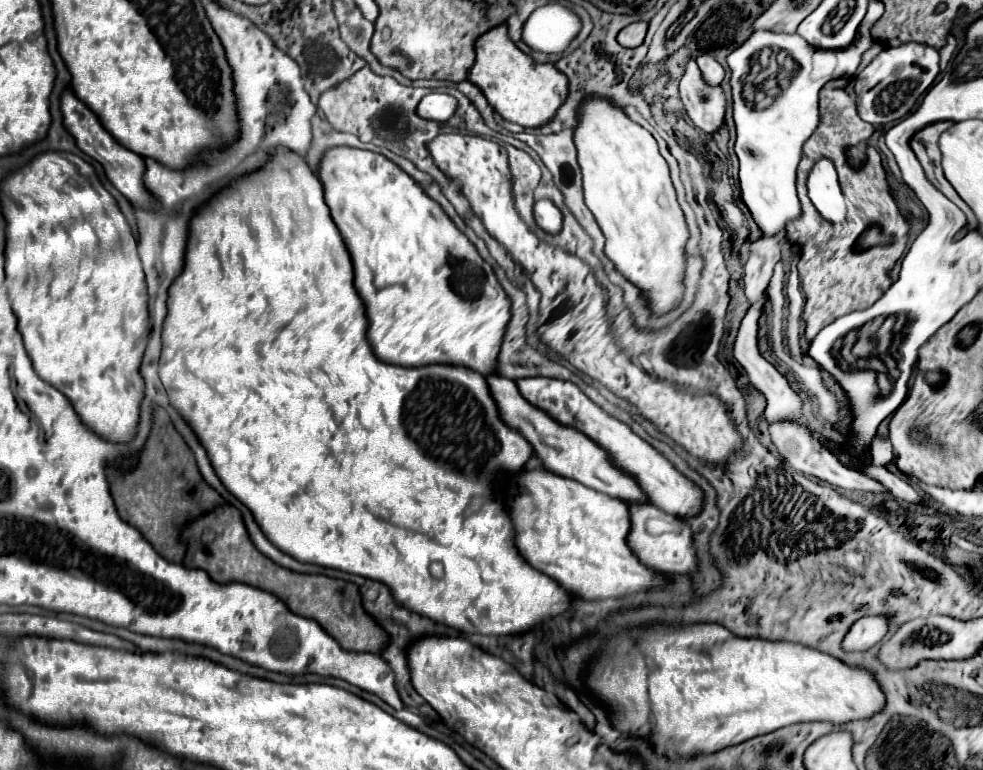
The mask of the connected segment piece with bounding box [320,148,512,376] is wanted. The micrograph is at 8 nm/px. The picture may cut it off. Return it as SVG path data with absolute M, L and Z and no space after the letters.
M334 148L334 150L326 152L322 162L324 164L320 166L320 180L324 186L324 198L326 198L326 204L332 212L334 222L338 224L340 234L344 236L348 252L352 256L354 286L366 304L368 340L370 340L374 354L386 364L406 366L406 368L418 368L418 366L428 366L428 364L450 364L450 366L464 366L464 368L474 370L482 376L490 376L490 372L498 374L498 356L500 356L502 340L506 334L506 324L510 322L510 316L512 316L510 314L510 298L506 296L506 292L498 284L492 266L480 258L474 244L454 226L454 222L444 214L440 204L430 200L430 196L426 196L422 192L422 188L406 172L402 172L396 164L386 160L382 154L374 154L368 150L356 150L356 148Z

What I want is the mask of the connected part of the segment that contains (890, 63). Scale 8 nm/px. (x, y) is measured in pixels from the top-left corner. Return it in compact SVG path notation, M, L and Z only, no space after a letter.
M908 42L896 48L884 48L856 78L858 116L874 126L904 118L938 76L938 52L926 44Z

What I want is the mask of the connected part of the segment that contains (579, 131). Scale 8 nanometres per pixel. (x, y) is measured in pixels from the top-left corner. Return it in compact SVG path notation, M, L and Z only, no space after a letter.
M588 98L586 104L582 106L580 110L580 122L578 122L578 128L574 132L574 142L576 142L576 148L578 148L578 164L582 168L582 180L584 180L584 200L586 200L586 206L590 208L590 212L594 214L604 238L606 238L606 244L604 244L604 254L614 262L616 270L628 278L630 282L634 282L634 286L638 290L642 290L642 296L646 298L646 304L650 306L650 312L654 316L664 316L668 312L672 312L676 306L680 306L682 298L684 298L684 276L686 276L686 242L690 238L690 230L688 230L688 224L686 224L686 218L684 218L684 212L676 200L676 190L674 190L674 184L670 180L670 168L666 164L666 160L662 158L660 150L658 150L658 144L654 140L654 136L644 130L642 126L638 126L636 122L632 122L620 108L616 106L610 106L610 102L602 100L602 98Z

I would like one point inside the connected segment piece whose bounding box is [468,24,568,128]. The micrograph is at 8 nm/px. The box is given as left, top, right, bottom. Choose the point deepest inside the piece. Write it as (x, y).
(521, 92)

